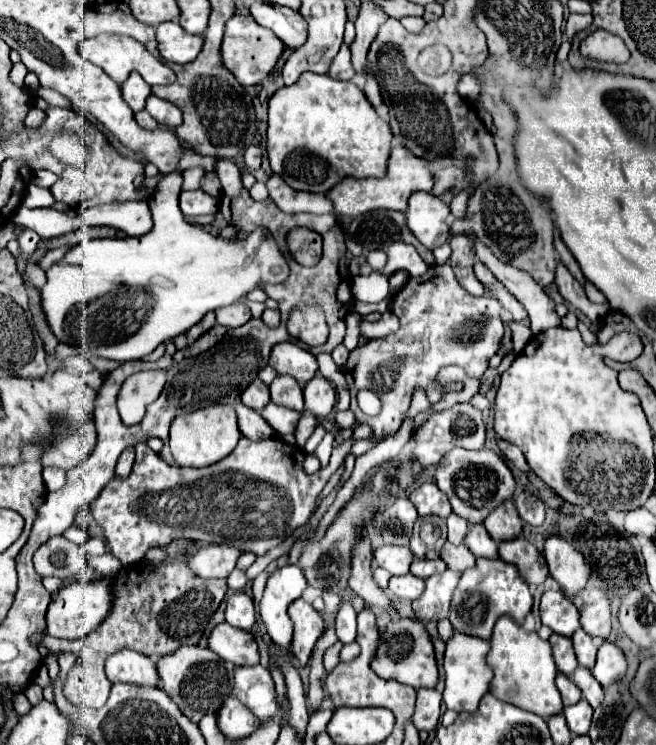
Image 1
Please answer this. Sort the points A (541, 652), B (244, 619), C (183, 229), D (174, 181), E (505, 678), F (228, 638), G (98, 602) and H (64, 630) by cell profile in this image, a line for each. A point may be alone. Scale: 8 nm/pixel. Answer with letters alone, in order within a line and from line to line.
A E
B
C D
F
G H

